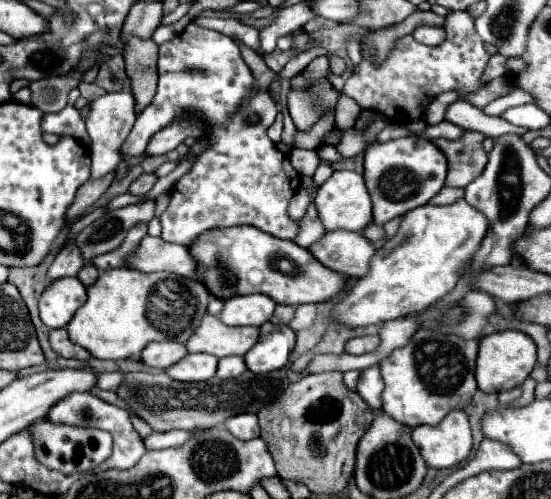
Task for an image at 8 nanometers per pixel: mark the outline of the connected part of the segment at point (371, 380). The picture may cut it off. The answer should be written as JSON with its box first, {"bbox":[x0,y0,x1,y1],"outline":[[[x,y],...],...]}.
{"bbox":[357,365,383,409],"outline":[[[373,365],[365,371],[361,371],[359,383],[357,383],[357,393],[373,409],[381,409],[381,391],[383,391],[383,379],[381,379],[381,373],[379,373],[379,365]]]}

